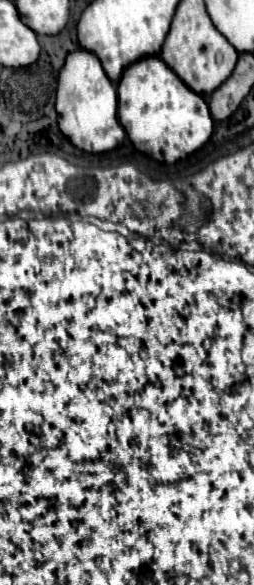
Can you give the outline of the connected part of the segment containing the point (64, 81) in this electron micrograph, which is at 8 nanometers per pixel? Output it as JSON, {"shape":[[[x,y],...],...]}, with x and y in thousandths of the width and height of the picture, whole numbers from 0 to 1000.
{"shape":[[[303,84],[264,94],[232,125],[217,186],[232,193],[240,227],[319,258],[421,262],[492,238],[492,224],[461,203],[461,152],[429,138],[390,101],[350,87]]]}

